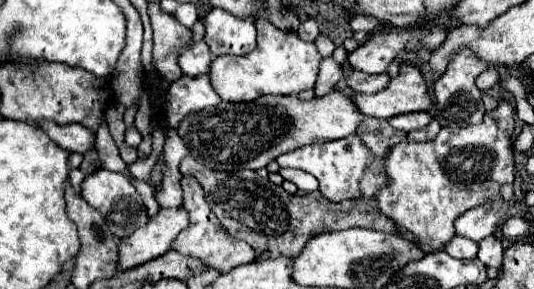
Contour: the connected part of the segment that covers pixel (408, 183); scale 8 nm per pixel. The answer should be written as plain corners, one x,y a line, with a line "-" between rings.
500,101
498,109
484,115
484,123
468,127
444,127
434,141
402,141
394,145
392,151
382,157
382,175
386,177
386,185
370,197
370,203
374,203
398,227
410,231
422,251
440,251
442,245
454,237
454,221
458,215
472,207
484,205
490,197
500,193
504,183
514,181
514,153
510,145
512,129
514,109
508,101

